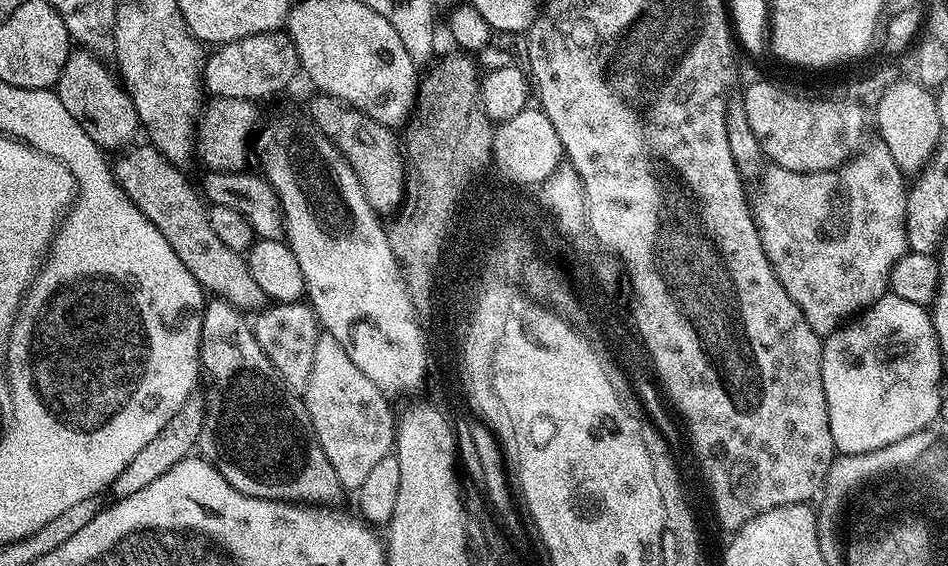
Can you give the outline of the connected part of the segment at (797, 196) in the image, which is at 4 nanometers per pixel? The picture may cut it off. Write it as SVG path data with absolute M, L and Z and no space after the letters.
M877 146L872 156L864 155L829 172L791 172L769 167L764 180L764 205L755 213L756 226L772 269L790 298L798 302L798 310L802 310L806 322L810 322L822 338L886 295L890 288L888 273L909 251L905 173L883 146Z

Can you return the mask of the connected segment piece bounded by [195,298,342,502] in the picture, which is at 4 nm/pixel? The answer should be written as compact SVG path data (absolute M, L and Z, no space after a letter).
M212 298L205 303L200 327L200 363L209 380L195 451L201 460L216 468L234 490L247 496L289 502L335 501L332 499L342 492L338 474L334 474L334 466L330 466L330 458L326 458L326 450L322 450L314 434L308 408L303 399L280 379L262 346L258 346L253 325L248 325L244 316L247 315L241 309L224 299Z

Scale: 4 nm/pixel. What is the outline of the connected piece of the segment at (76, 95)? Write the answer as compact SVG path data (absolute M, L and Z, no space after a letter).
M69 51L66 66L62 66L62 74L58 78L54 91L62 106L70 110L74 122L78 122L78 126L82 126L86 134L90 134L90 138L99 148L111 150L111 148L121 147L120 149L123 149L131 145L135 141L132 139L135 138L136 132L138 136L141 131L140 119L134 110L134 102L124 89L119 75L104 64L107 63L92 52Z

